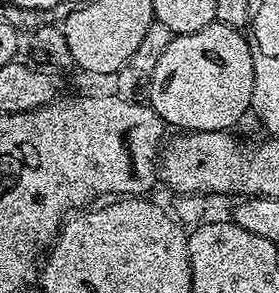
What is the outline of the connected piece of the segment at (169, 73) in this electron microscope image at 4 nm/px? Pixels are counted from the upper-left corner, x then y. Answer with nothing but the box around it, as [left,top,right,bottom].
[146,22,256,133]

